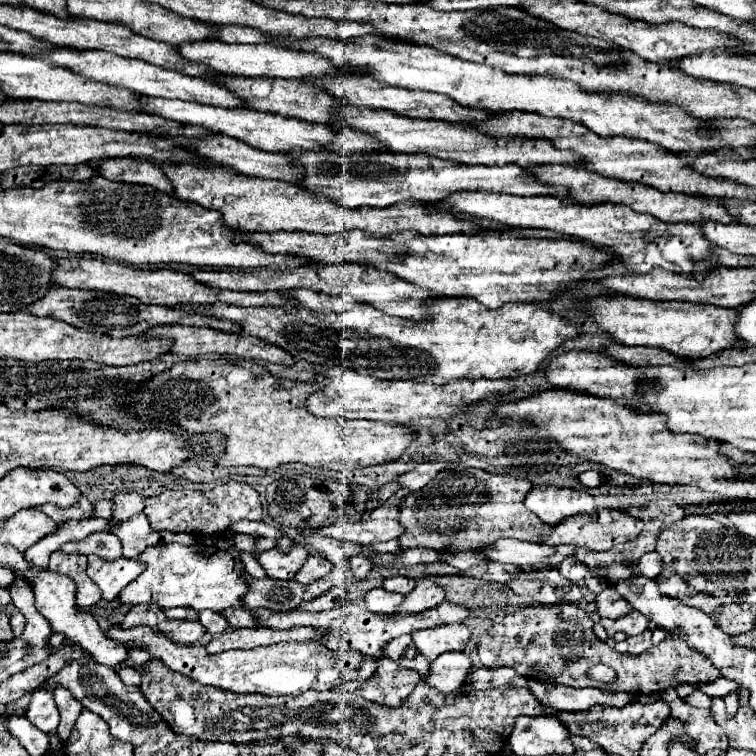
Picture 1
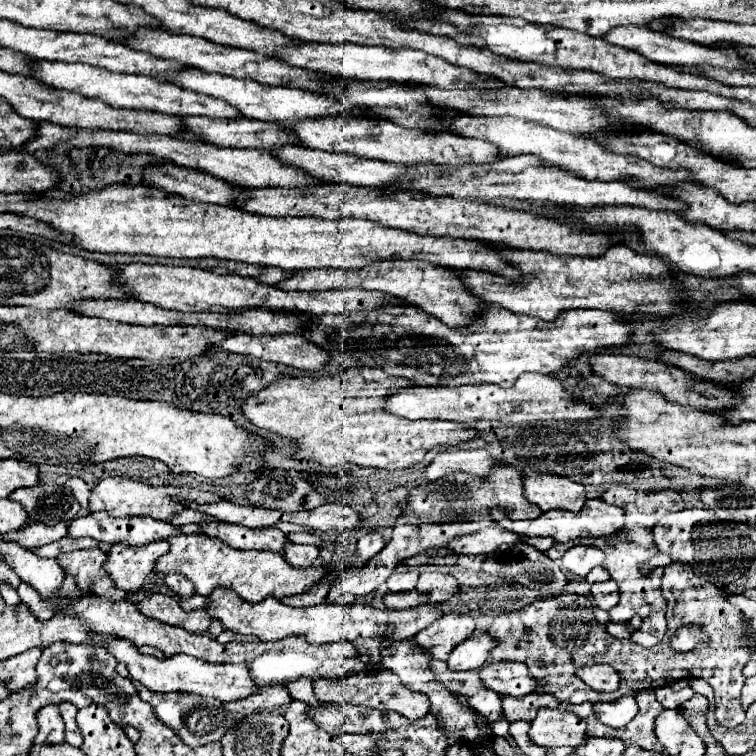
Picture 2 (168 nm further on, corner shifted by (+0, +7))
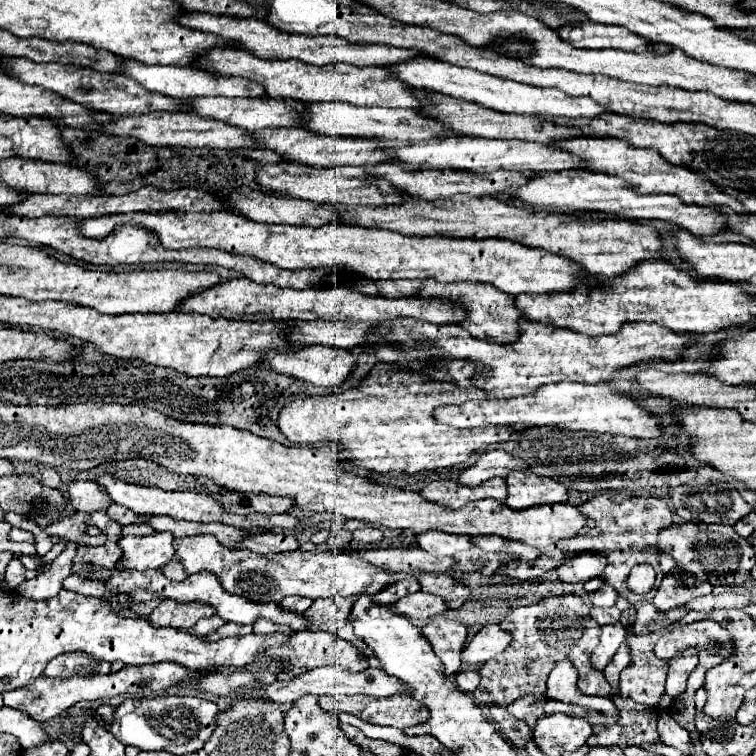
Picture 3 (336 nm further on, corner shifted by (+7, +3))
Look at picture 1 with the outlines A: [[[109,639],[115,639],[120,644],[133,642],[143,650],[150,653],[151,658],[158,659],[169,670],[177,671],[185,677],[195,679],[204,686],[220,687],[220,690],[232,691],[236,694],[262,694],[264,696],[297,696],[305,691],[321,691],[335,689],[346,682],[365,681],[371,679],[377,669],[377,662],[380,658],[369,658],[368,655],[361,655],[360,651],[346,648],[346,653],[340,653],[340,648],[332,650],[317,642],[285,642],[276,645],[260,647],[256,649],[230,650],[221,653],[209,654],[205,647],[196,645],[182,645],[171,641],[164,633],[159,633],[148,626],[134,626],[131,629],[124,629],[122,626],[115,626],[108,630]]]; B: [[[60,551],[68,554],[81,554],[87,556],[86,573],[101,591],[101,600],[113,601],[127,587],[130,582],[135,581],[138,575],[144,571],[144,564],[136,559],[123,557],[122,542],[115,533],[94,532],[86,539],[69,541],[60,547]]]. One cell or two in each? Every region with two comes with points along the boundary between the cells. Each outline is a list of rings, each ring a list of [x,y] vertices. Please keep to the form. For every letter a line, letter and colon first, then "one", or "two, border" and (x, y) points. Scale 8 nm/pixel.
A: one
B: two, border (87, 556), (90, 553), (95, 553), (105, 559), (122, 557)

